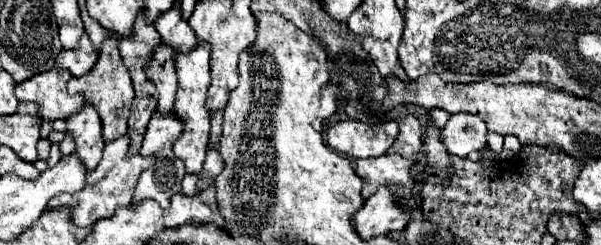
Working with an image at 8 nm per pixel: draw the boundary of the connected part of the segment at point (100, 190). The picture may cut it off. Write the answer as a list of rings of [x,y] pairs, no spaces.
[[[124,134],[116,142],[106,144],[102,162],[96,170],[88,172],[88,186],[82,192],[76,194],[58,194],[48,202],[48,208],[68,206],[72,210],[72,220],[76,226],[92,226],[94,222],[102,218],[110,218],[116,210],[116,206],[128,206],[134,198],[134,188],[138,184],[138,178],[142,170],[156,164],[156,158],[142,158],[140,154],[128,154],[130,148],[130,136]]]

